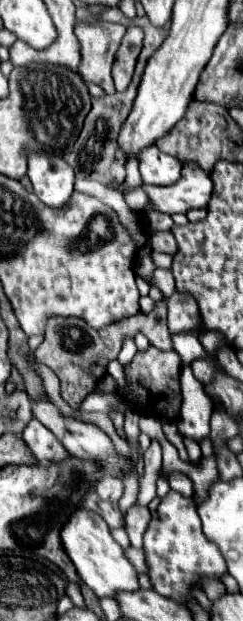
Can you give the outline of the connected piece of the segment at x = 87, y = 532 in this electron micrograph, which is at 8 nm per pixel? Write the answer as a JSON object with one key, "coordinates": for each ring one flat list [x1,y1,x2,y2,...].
{"coordinates":[[77,508,73,516,61,528,61,544,65,546,67,556,77,568,81,580,97,594,97,596,115,596,117,590,137,590,137,570,129,564,123,554,123,548,111,538,109,526,105,520,87,508]]}

